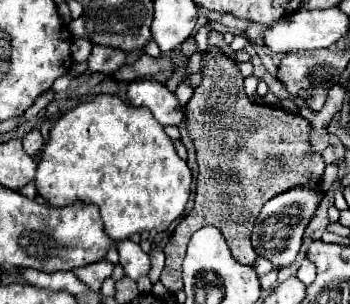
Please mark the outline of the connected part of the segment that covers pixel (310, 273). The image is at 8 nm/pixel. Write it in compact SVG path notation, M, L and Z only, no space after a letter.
M306 258L306 260L302 260L302 264L300 264L300 268L298 268L296 276L298 276L298 278L300 278L300 282L304 282L306 286L308 286L308 284L312 284L312 282L314 282L314 278L316 278L316 266Z

